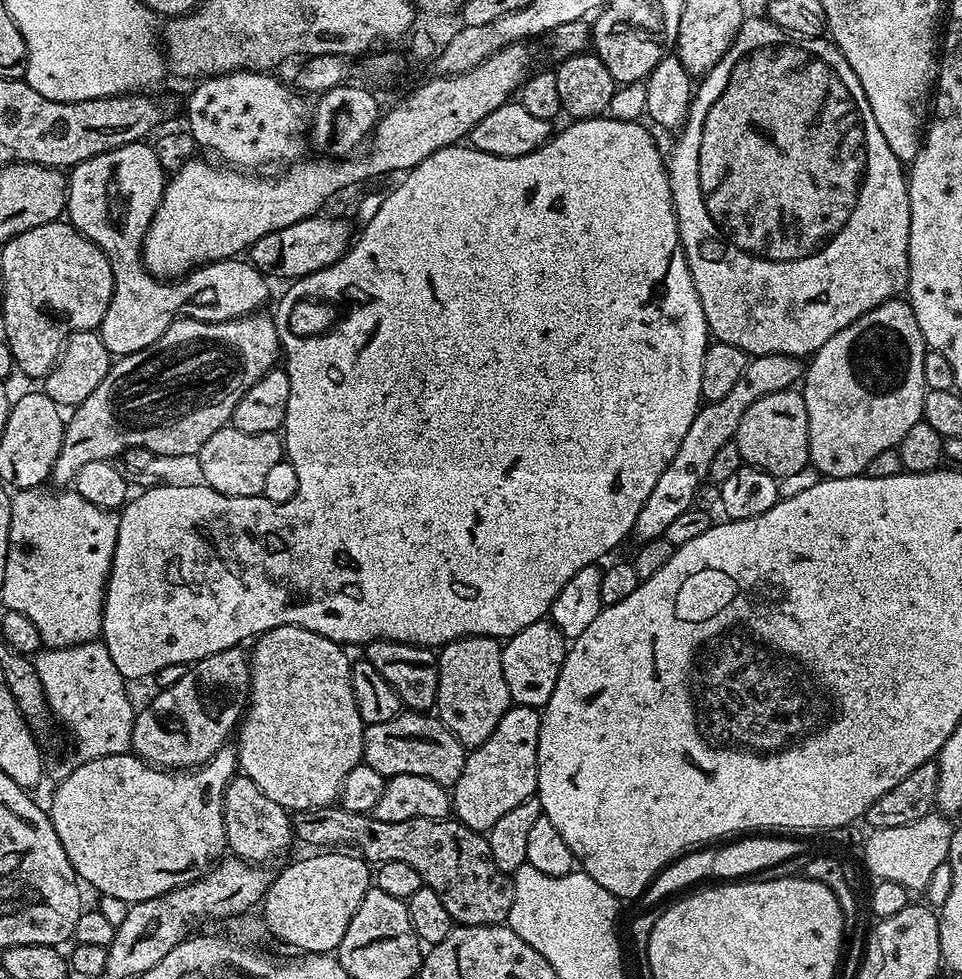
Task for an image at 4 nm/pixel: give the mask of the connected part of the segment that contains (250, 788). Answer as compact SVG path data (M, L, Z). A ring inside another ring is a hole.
M238 774L226 786L226 794L224 795L224 825L226 826L226 845L227 851L233 857L246 860L249 862L268 862L271 856L280 856L288 848L288 843L293 843L292 834L292 817L288 809L278 806L278 802L274 802L271 798L266 798L266 794L262 794L262 790L258 790L258 786L254 786L254 782L250 782L250 778L243 774Z

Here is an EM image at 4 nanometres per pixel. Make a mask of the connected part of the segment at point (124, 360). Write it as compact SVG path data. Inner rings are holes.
M244 315L235 320L214 322L177 318L154 346L119 357L106 378L98 382L98 390L94 390L94 394L90 394L90 398L67 417L62 450L58 450L51 479L57 480L60 486L71 485L86 462L120 458L128 448L145 448L157 456L197 455L206 438L231 421L246 390L258 383L271 368L277 367L279 360L276 359L281 359L276 321L271 315L262 315Z

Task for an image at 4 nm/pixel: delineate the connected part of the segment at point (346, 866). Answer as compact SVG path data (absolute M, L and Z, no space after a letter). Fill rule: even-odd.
M320 850L309 860L296 860L292 868L277 871L274 883L264 895L262 919L269 937L289 944L300 954L332 954L339 949L342 934L346 934L348 917L354 914L358 906L362 906L362 898L366 898L369 888L374 884L374 872L369 861L357 858L348 850Z

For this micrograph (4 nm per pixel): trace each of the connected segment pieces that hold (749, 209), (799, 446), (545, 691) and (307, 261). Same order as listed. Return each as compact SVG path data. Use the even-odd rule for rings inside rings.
M763 15L745 19L730 50L695 85L692 105L683 128L675 137L672 153L667 153L668 181L678 222L680 245L688 269L698 290L698 302L706 314L709 333L719 343L738 346L749 357L766 354L811 357L813 352L838 330L846 330L850 322L862 318L874 306L899 297L908 287L908 239L910 238L910 202L905 165L886 146L878 122L866 102L858 74L850 70L850 62L835 44L818 36L794 36L771 24Z
M799 391L775 392L758 398L742 414L735 442L745 465L766 470L774 477L789 476L809 467L808 415L806 402Z
M545 618L526 626L526 630L518 630L518 634L507 637L503 641L500 653L502 654L502 674L506 674L506 686L510 690L513 705L521 708L543 709L546 702L550 702L550 694L554 694L554 685L558 683L560 671L564 665L564 655L568 653L569 645L558 626L552 624L551 619Z
M317 214L294 222L294 226L286 226L282 230L274 230L274 234L262 234L258 242L248 249L246 256L250 263L267 278L277 276L283 282L301 280L303 276L314 274L318 270L330 267L342 259L354 240L354 228L336 216Z

